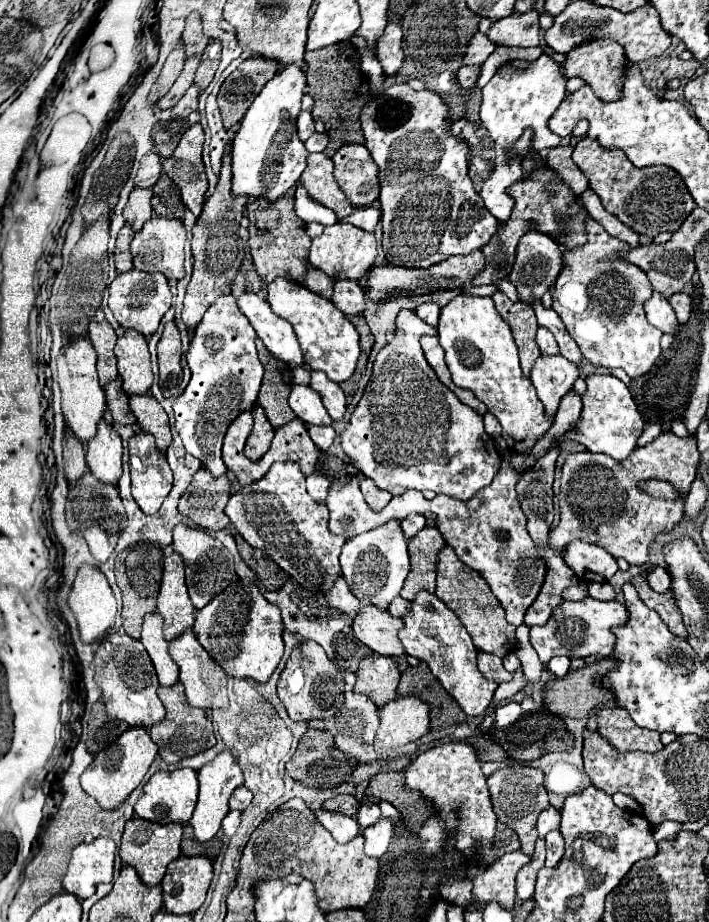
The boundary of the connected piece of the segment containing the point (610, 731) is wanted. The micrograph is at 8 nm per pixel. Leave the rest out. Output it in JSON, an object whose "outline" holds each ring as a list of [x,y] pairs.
{"outline":[[[604,707],[598,715],[598,731],[610,739],[610,743],[618,749],[618,751],[648,751],[648,753],[656,753],[660,751],[664,745],[660,743],[660,733],[658,731],[650,731],[650,729],[642,729],[636,727],[636,723],[630,719],[630,715],[622,709],[622,707]]]}

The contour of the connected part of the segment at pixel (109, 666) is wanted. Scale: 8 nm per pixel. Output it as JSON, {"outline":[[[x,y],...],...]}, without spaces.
{"outline":[[[106,633],[96,647],[96,675],[94,681],[104,693],[106,711],[114,719],[126,721],[130,727],[150,729],[166,715],[162,701],[156,695],[158,677],[144,645],[126,633]]]}

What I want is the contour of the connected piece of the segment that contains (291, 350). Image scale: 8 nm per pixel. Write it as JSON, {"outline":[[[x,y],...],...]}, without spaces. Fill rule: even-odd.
{"outline":[[[244,293],[236,301],[240,311],[256,329],[256,335],[262,339],[262,343],[274,357],[286,361],[290,367],[304,365],[304,355],[298,345],[296,333],[286,319],[272,313],[270,305],[252,293]]]}

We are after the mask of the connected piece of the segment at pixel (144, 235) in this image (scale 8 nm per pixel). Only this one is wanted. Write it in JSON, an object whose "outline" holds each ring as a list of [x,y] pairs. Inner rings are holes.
{"outline":[[[152,215],[132,239],[130,249],[134,257],[134,269],[160,271],[174,281],[182,279],[184,277],[184,243],[186,243],[186,229],[180,219]]]}

